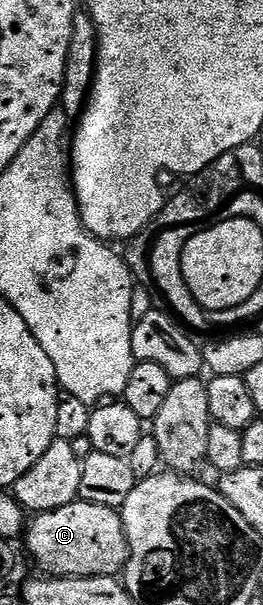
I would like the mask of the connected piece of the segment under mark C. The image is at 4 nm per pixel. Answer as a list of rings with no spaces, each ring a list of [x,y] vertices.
[[[77,501],[62,509],[39,512],[33,519],[36,520],[33,523],[31,520],[26,527],[28,551],[32,554],[33,561],[44,570],[41,572],[47,573],[49,576],[59,578],[119,576],[123,572],[124,566],[128,564],[128,538],[117,508]]]

